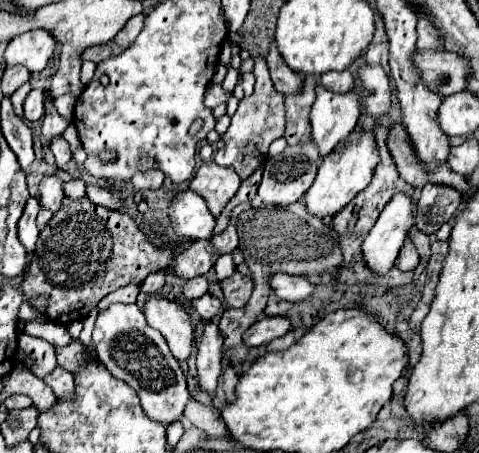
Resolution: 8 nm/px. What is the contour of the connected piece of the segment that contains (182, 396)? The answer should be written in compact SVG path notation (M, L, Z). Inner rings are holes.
M112 304L106 312L102 312L94 326L92 346L112 376L124 380L136 390L142 402L142 410L150 420L168 426L182 418L184 408L192 398L188 392L186 376L178 360L168 350L164 336L148 326L138 304Z

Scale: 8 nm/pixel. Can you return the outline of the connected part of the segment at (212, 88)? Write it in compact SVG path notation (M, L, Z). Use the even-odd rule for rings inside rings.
M210 84L208 90L206 90L206 98L204 98L204 104L208 108L216 108L218 104L226 104L230 98L234 96L234 92L228 92L222 88L222 84Z

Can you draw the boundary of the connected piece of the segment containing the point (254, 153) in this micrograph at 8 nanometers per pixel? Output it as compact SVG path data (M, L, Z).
M256 54L252 56L252 60L254 60L254 76L256 76L254 94L250 98L240 100L240 106L232 116L232 124L222 136L222 140L226 142L226 150L218 150L214 154L214 160L218 164L232 166L240 178L248 178L264 162L270 142L284 134L284 96L276 92L272 86L266 58Z

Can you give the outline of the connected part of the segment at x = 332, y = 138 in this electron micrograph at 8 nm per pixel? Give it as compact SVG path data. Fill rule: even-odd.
M320 83L315 91L316 100L310 112L312 138L318 144L320 154L326 156L354 130L360 118L364 96L358 88L352 88L346 94L338 94L322 88Z

